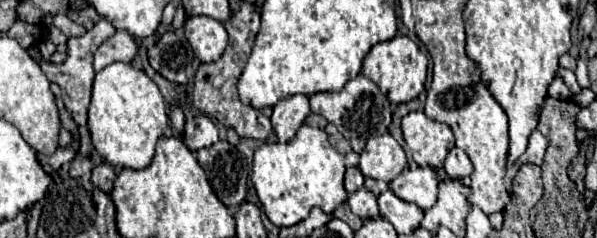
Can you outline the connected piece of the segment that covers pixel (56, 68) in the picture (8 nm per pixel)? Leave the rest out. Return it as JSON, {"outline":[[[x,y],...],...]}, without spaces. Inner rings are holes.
{"outline":[[[100,19],[86,35],[82,37],[72,37],[68,39],[68,59],[60,65],[52,63],[52,61],[46,61],[46,59],[40,59],[40,53],[36,51],[36,47],[30,47],[28,53],[30,57],[44,69],[46,77],[54,83],[60,85],[62,89],[62,99],[64,99],[64,105],[66,105],[66,111],[74,117],[76,125],[82,127],[86,125],[86,113],[88,113],[88,105],[90,105],[90,97],[92,97],[92,81],[94,81],[94,69],[92,69],[92,59],[94,59],[94,53],[96,49],[100,47],[100,43],[104,43],[108,37],[112,37],[116,33],[116,29],[112,27],[112,23],[108,23],[106,19]]]}

